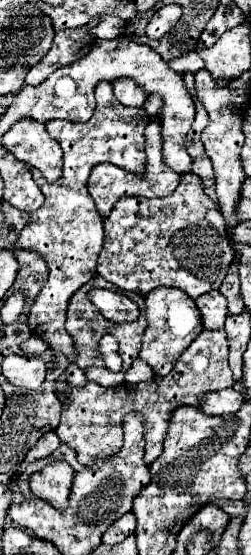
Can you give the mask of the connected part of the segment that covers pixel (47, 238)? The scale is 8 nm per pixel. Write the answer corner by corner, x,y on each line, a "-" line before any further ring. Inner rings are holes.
103,82
95,90
97,112
93,112
91,120
85,124
67,122
67,120
52,120
45,124
51,138
59,142
63,148
63,164
65,174
49,184
37,168
31,168
33,180
45,194
45,204
31,214
29,224
19,234
17,246
19,248
33,248
41,252
49,266
49,280
45,288
35,298
35,304
29,310
29,328
35,336
43,338
49,348
63,352
69,362
75,362
75,350
71,336
65,332
65,306
75,290
87,284
95,276
99,252
103,250
104,219
97,212
93,198
87,192
87,178
93,166
101,162
109,162
121,166
129,172
141,172
145,168
145,152
143,152
143,128
147,114
143,108
127,108
113,98
113,86

